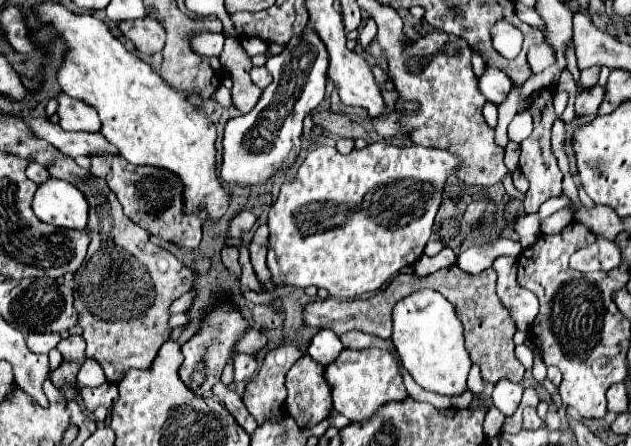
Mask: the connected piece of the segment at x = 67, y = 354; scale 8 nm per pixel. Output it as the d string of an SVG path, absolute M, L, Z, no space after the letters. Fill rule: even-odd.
M69 335L59 341L59 353L69 363L79 363L85 357L85 339L81 335Z

